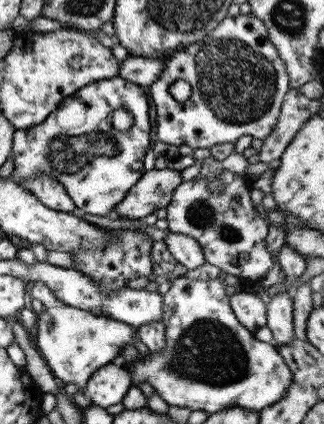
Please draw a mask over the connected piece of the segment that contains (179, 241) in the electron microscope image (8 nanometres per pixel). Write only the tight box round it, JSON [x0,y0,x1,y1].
[163,230,207,270]

